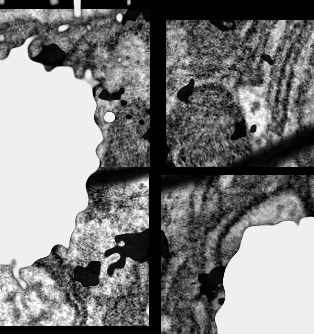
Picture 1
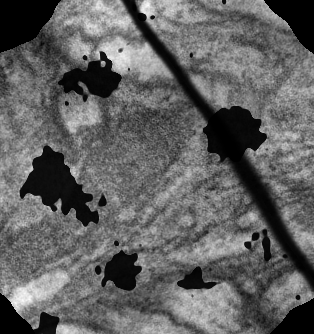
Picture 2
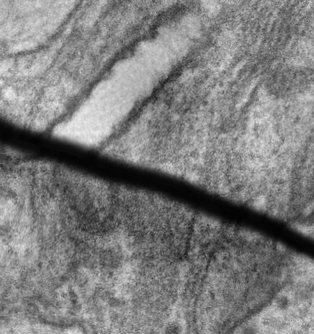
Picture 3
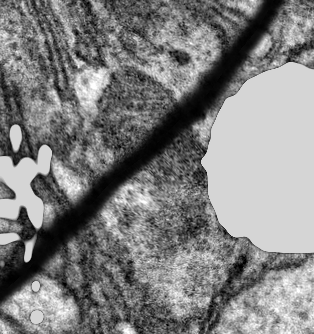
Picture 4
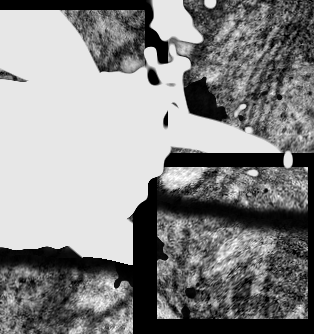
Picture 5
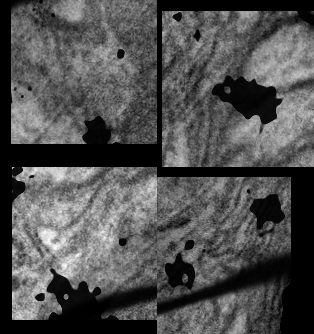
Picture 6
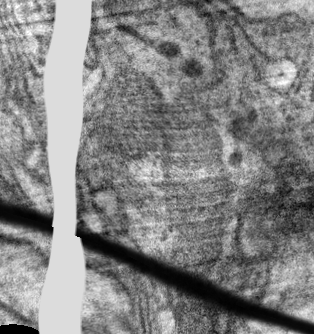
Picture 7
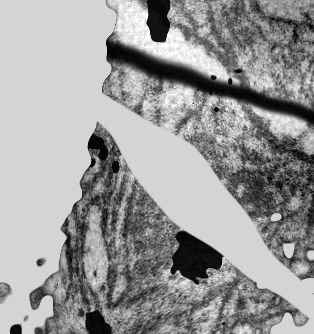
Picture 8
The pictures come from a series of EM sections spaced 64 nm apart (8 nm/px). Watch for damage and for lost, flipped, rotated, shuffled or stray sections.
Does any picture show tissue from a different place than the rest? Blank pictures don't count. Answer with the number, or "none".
none

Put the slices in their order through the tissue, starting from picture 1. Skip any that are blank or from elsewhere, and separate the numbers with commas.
1, 4, 7, 6, 2, 5, 3, 8

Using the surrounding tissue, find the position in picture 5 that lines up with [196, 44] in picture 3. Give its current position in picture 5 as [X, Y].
[223, 24]

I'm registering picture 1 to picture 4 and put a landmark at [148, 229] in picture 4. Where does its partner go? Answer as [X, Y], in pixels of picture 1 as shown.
[136, 203]

